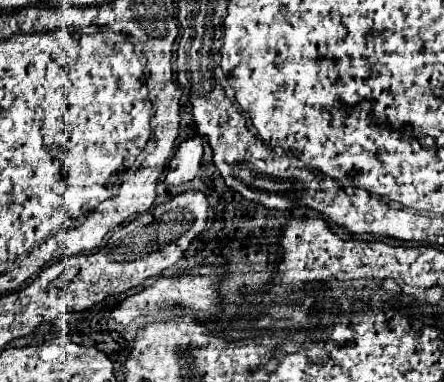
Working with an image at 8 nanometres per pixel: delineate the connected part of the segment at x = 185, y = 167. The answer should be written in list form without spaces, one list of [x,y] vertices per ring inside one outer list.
[[[192,137],[192,139],[182,141],[178,145],[174,157],[168,163],[168,173],[166,173],[164,185],[170,189],[170,187],[190,183],[196,177],[196,173],[200,171],[202,153],[204,153],[204,149],[202,149],[200,137]]]

